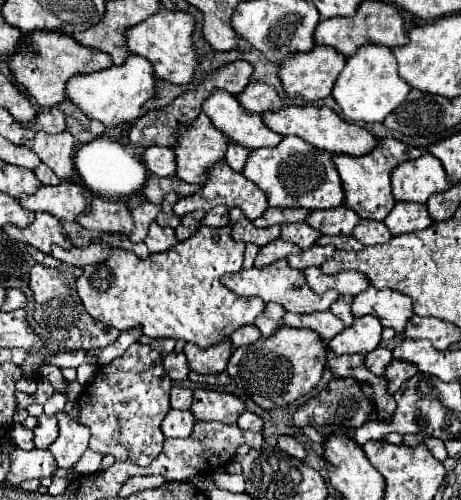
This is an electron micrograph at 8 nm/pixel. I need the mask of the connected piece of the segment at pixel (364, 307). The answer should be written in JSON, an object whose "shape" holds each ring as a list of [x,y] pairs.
{"shape":[[[368,286],[364,292],[354,296],[352,304],[352,316],[360,318],[366,314],[376,316],[382,322],[382,326],[396,330],[396,334],[402,334],[406,322],[414,314],[412,300],[390,288],[378,290],[374,286]]]}

